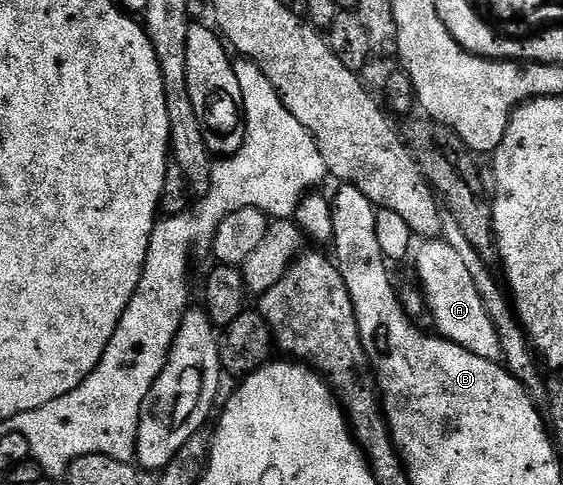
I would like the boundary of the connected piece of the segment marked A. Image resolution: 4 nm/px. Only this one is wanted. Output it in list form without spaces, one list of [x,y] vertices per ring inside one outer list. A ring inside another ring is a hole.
[[[428,239],[421,245],[424,246],[414,253],[416,273],[420,276],[418,285],[423,292],[427,312],[430,317],[432,313],[432,321],[436,324],[435,332],[447,341],[458,343],[458,347],[466,347],[466,351],[474,351],[474,355],[482,355],[482,359],[499,362],[502,343],[498,341],[498,331],[494,331],[494,323],[490,323],[490,315],[486,315],[486,307],[482,307],[482,295],[478,295],[478,287],[474,287],[474,279],[470,279],[470,270],[466,263],[462,263],[458,251],[454,251],[454,247],[443,239]]]

